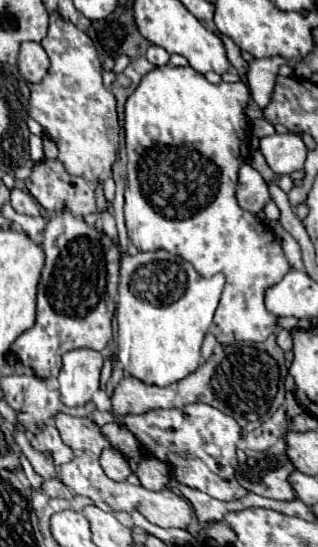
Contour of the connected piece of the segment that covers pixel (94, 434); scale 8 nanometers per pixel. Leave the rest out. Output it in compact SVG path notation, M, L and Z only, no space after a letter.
M57 413L53 421L57 431L61 433L61 439L75 451L91 451L93 455L99 455L105 447L111 447L91 419Z

